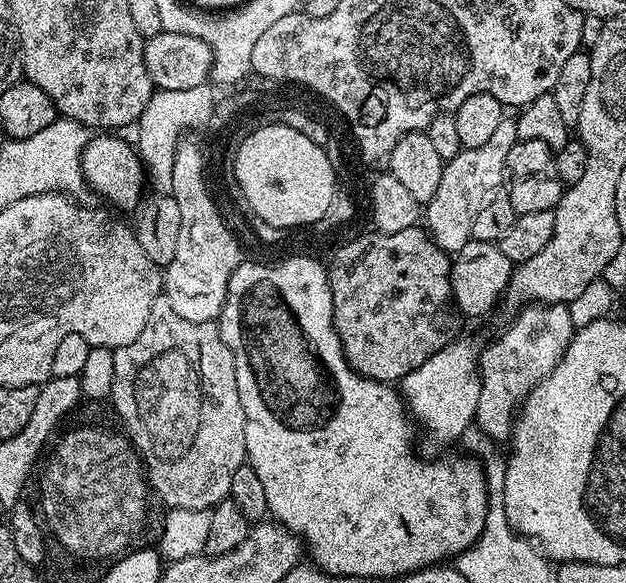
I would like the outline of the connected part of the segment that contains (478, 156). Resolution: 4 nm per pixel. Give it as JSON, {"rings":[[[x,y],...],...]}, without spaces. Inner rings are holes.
{"rings":[[[494,134],[475,149],[463,148],[451,161],[443,164],[442,173],[436,177],[430,202],[424,206],[424,225],[436,244],[451,255],[457,254],[464,243],[472,240],[470,232],[476,215],[495,196],[494,188],[502,181],[506,159],[509,155],[511,158],[516,147],[515,141],[502,138]]]}

